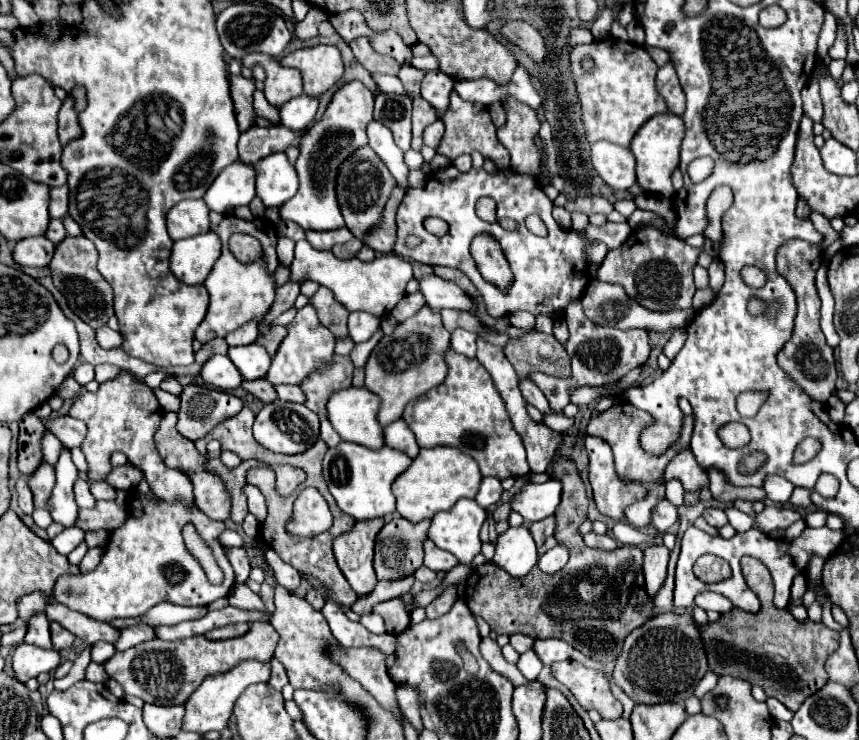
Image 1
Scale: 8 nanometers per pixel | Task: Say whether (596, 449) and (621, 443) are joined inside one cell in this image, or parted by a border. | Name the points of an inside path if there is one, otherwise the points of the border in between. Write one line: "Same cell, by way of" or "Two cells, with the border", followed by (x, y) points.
Two cells, with the border (586, 435), (597, 436), (608, 442), (613, 452), (616, 474), (623, 481), (637, 483), (638, 486), (643, 488)

